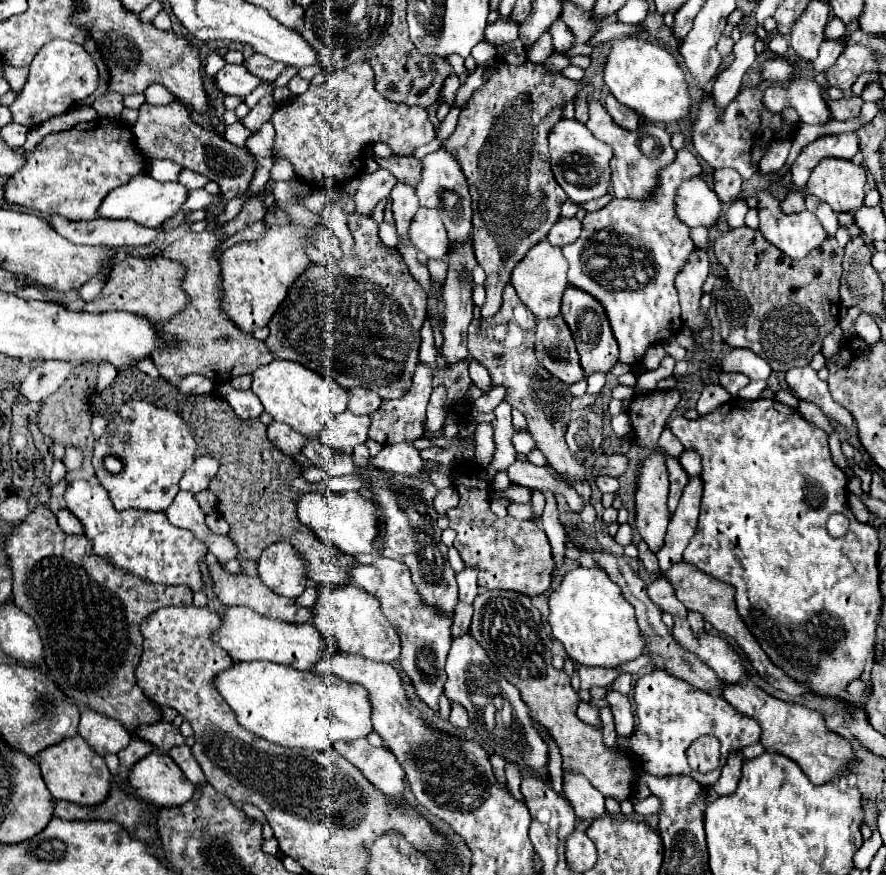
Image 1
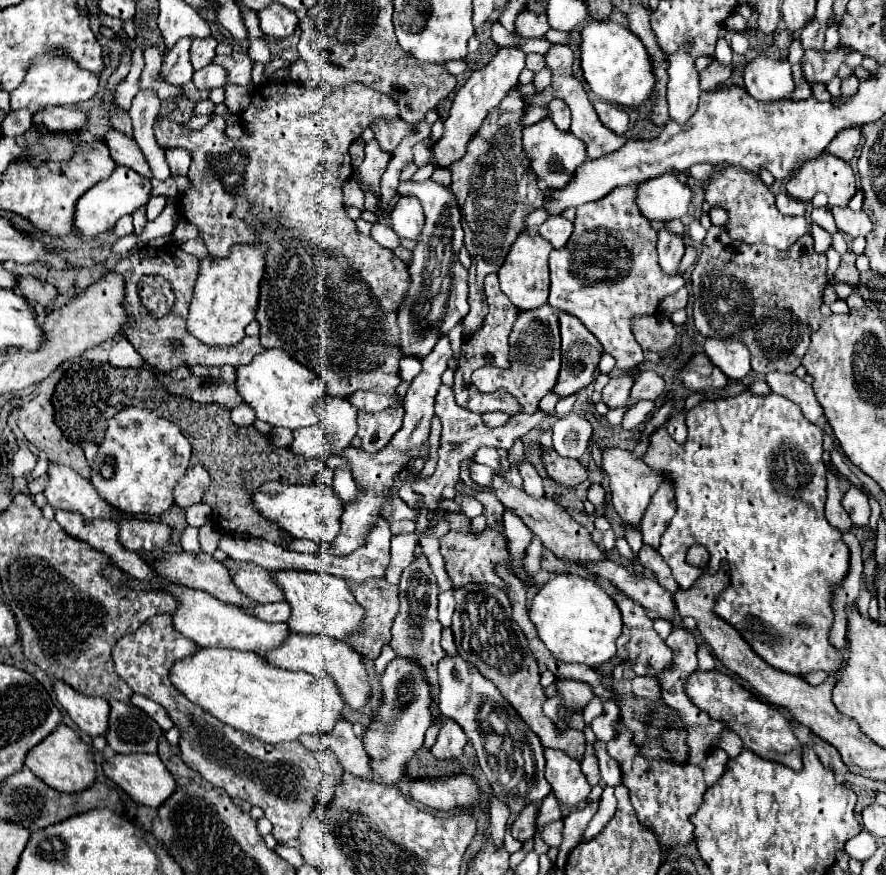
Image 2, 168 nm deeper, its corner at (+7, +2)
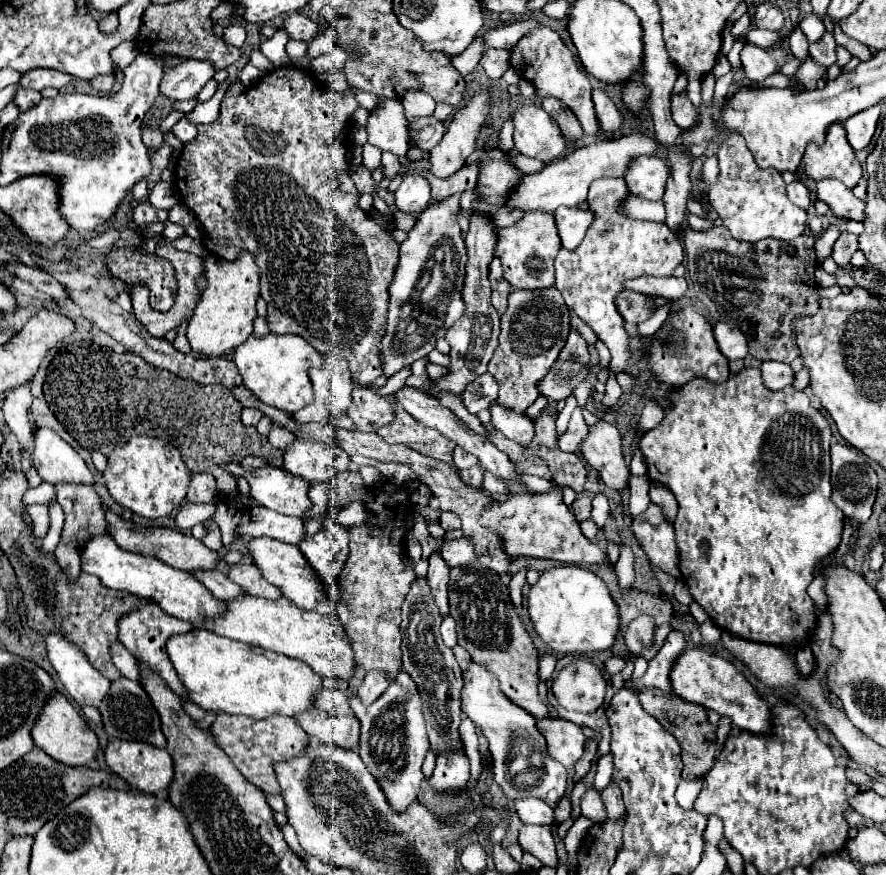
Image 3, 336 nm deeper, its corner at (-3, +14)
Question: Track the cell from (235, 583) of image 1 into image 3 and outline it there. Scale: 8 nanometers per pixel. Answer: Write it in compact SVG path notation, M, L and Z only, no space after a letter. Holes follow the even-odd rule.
M107 508L107 522L109 522L109 534L113 536L113 540L127 552L135 552L135 554L143 554L143 556L153 556L165 564L169 564L171 568L179 568L185 572L197 572L197 570L217 570L221 556L219 552L207 548L201 540L187 536L183 532L175 532L171 528L143 528L137 526L129 520L119 518L117 514L113 514Z

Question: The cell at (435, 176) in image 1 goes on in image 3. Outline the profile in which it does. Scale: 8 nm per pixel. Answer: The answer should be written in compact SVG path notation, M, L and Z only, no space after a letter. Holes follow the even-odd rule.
M459 196L431 202L409 230L407 240L401 244L399 266L391 282L387 334L381 342L385 376L393 376L415 360L425 358L435 348L437 338L443 338L465 314L461 290L469 256L459 228L459 210Z

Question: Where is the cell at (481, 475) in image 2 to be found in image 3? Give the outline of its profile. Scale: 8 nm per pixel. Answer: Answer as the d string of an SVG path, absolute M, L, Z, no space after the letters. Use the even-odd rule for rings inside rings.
M481 464L465 468L465 470L459 470L459 474L461 474L461 480L471 484L471 486L481 486L481 482L483 482L483 468L481 468Z

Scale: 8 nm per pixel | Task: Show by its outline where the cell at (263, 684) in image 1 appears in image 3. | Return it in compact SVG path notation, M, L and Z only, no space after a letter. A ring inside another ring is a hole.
M191 630L185 636L181 634L181 636L167 640L167 654L169 654L179 678L189 688L189 700L199 704L203 710L221 710L227 714L243 714L243 716L251 716L257 720L263 720L269 716L297 716L297 714L313 708L315 696L323 688L323 676L313 672L311 666L305 664L303 660L267 652L259 646L235 642L235 640L229 640L229 638L209 632L209 630Z

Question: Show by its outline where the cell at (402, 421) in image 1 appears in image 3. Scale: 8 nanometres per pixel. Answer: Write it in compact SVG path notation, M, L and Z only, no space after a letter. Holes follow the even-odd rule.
M355 388L353 404L351 410L347 410L347 416L357 424L359 432L377 432L395 418L395 412L391 402L379 396L375 390Z

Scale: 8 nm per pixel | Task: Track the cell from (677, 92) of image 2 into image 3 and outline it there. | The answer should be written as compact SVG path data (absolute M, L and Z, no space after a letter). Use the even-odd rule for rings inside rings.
M681 90L677 96L673 96L671 114L673 114L673 120L679 128L687 128L687 126L695 124L695 108L693 108L691 100L687 98L685 90Z

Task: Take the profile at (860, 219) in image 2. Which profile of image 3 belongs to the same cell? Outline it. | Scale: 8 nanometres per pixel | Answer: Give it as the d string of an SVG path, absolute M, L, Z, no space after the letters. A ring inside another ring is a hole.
M825 178L817 182L817 198L827 202L833 214L839 218L857 220L857 222L865 218L865 202L855 198L853 192L835 178Z

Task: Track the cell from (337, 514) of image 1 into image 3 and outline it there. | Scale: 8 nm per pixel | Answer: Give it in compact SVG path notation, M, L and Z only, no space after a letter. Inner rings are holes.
M229 464L227 468L233 476L245 476L249 480L251 496L265 508L285 516L305 518L313 506L309 498L311 484L283 468L265 466L257 470L243 470L241 464Z

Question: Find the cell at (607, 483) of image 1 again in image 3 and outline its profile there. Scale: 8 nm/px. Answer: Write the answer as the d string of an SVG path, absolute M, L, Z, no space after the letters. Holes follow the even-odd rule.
M597 494L597 496L593 498L591 518L595 520L595 524L597 524L599 528L603 528L607 516L609 516L609 502L607 502L607 496L605 496L605 494Z

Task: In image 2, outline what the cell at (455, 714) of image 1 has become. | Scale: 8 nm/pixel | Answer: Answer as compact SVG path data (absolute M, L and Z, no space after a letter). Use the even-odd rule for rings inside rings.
M445 718L443 728L439 730L437 742L431 748L431 754L437 762L457 760L457 758L463 756L465 744L467 744L467 738L465 738L465 732L461 730L461 726L457 726L457 722Z

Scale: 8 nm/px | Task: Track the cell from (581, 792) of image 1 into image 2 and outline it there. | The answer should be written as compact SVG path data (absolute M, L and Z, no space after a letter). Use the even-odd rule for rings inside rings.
M545 748L545 760L547 760L545 778L551 784L557 800L571 808L583 804L591 786L583 776L579 762L569 758L563 750L557 748Z

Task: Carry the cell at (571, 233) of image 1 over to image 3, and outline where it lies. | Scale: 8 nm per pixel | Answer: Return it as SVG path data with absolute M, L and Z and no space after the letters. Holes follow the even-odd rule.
M559 208L555 210L555 222L557 222L557 230L561 236L561 244L567 250L575 250L585 232L587 226L591 224L593 214L589 210L581 210L581 208Z

